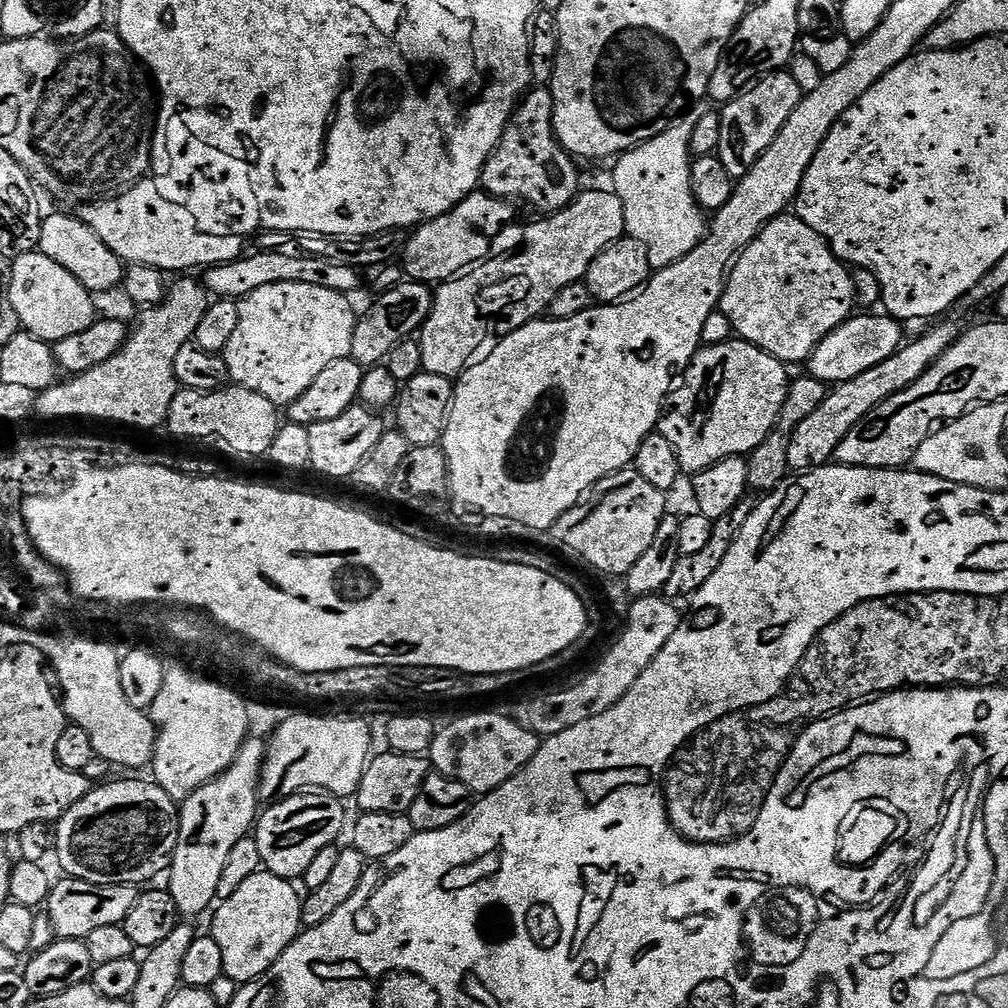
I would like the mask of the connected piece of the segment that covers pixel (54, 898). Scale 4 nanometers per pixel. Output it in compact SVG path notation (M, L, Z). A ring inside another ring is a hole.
M63 878L51 885L46 913L55 935L62 940L85 940L101 926L123 925L126 914L140 897L141 889L134 884L91 884L85 880Z

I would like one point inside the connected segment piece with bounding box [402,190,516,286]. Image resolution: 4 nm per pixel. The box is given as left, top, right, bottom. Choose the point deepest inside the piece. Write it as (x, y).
(441, 249)

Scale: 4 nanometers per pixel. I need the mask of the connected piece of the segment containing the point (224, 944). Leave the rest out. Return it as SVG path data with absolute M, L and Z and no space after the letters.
M261 870L246 878L230 898L219 901L210 934L222 949L224 975L235 980L237 985L257 980L300 935L302 896L296 893L296 887L291 880L283 880L273 872Z

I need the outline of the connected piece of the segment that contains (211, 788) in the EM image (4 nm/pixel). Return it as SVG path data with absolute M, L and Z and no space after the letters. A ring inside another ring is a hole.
M245 740L236 760L221 776L215 776L209 784L203 784L179 805L178 842L167 873L166 887L172 893L181 917L200 916L217 903L216 891L218 881L222 878L222 869L226 866L226 858L237 842L242 842L242 838L253 831L258 819L256 804L265 751L264 740Z

